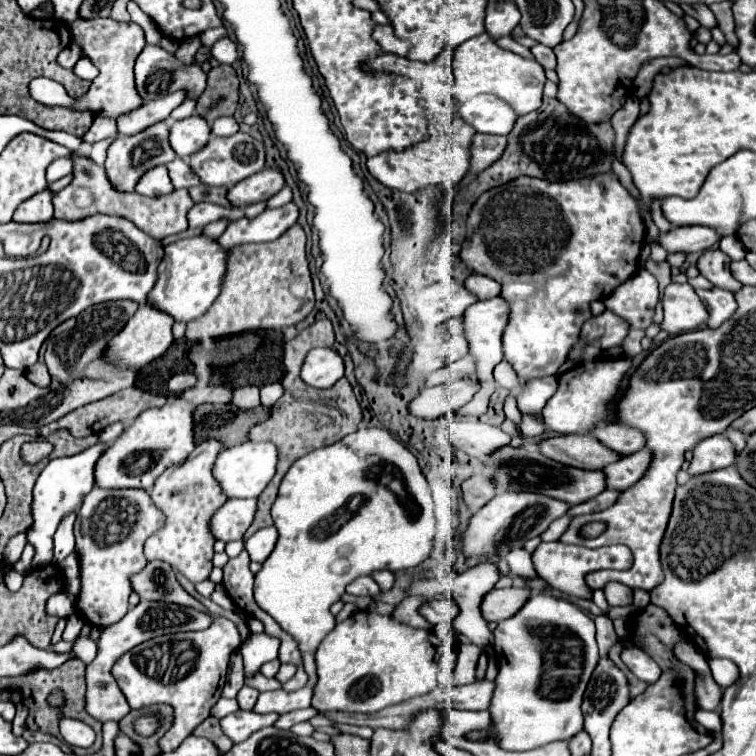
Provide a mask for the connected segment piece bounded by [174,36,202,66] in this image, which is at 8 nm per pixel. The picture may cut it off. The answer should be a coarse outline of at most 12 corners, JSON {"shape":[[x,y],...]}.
{"shape":[[200,38],[186,40],[176,50],[176,58],[190,66],[192,56],[202,46]]}

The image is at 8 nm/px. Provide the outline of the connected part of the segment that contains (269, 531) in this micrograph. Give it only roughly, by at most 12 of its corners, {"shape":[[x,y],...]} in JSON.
{"shape":[[262,528],[246,540],[252,562],[264,562],[272,554],[278,532]]}

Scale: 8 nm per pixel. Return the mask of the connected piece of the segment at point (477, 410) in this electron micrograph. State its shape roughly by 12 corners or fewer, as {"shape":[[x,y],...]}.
{"shape":[[502,296],[464,314],[480,392],[457,413],[484,414],[496,390],[494,366],[510,306]]}

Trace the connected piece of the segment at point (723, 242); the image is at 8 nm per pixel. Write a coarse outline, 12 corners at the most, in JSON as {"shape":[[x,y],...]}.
{"shape":[[724,237],[719,248],[732,260],[745,258],[746,248],[738,237]]}

